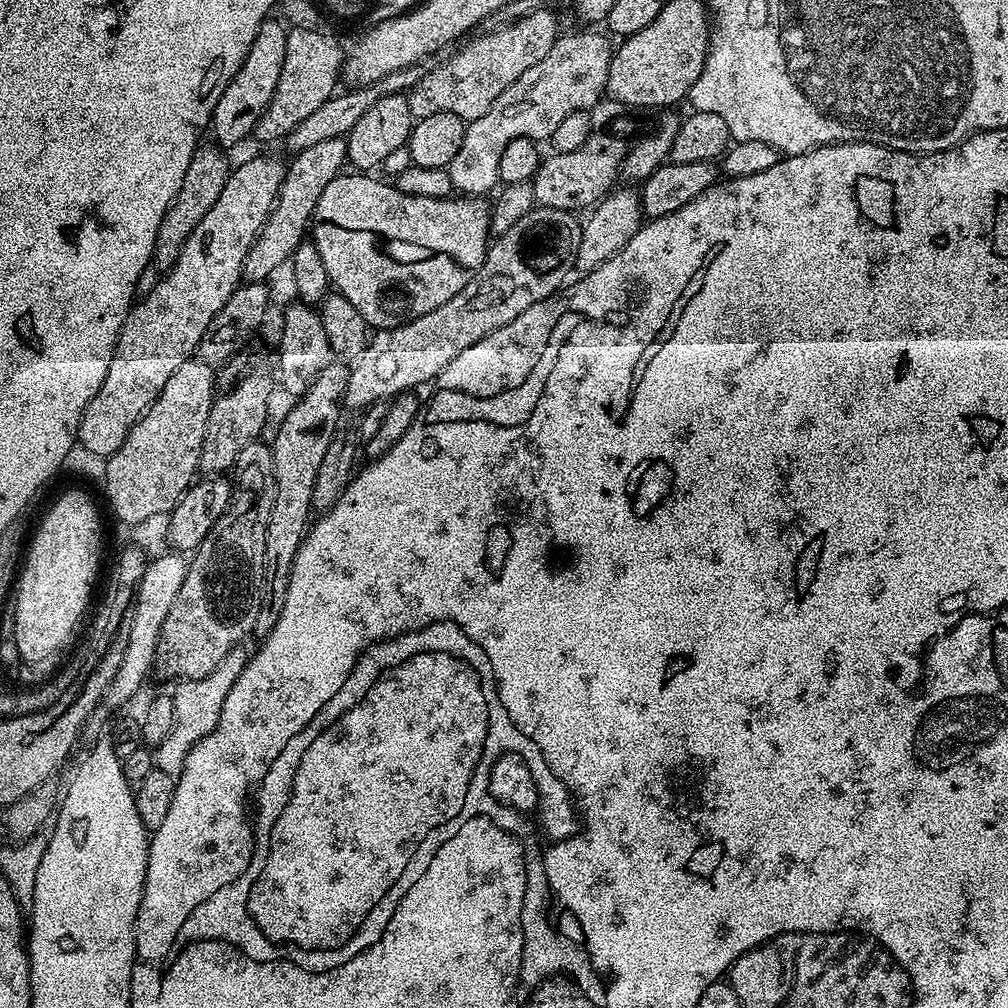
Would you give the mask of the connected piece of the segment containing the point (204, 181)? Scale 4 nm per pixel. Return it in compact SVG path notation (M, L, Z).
M197 147L195 154L190 158L190 166L186 166L186 178L182 178L182 186L178 186L178 194L174 194L174 202L166 210L162 218L162 226L158 226L158 238L154 238L154 254L152 264L167 270L174 266L186 238L194 234L194 226L210 214L210 206L218 202L218 194L222 194L222 186L226 186L230 175L230 163L219 147Z

